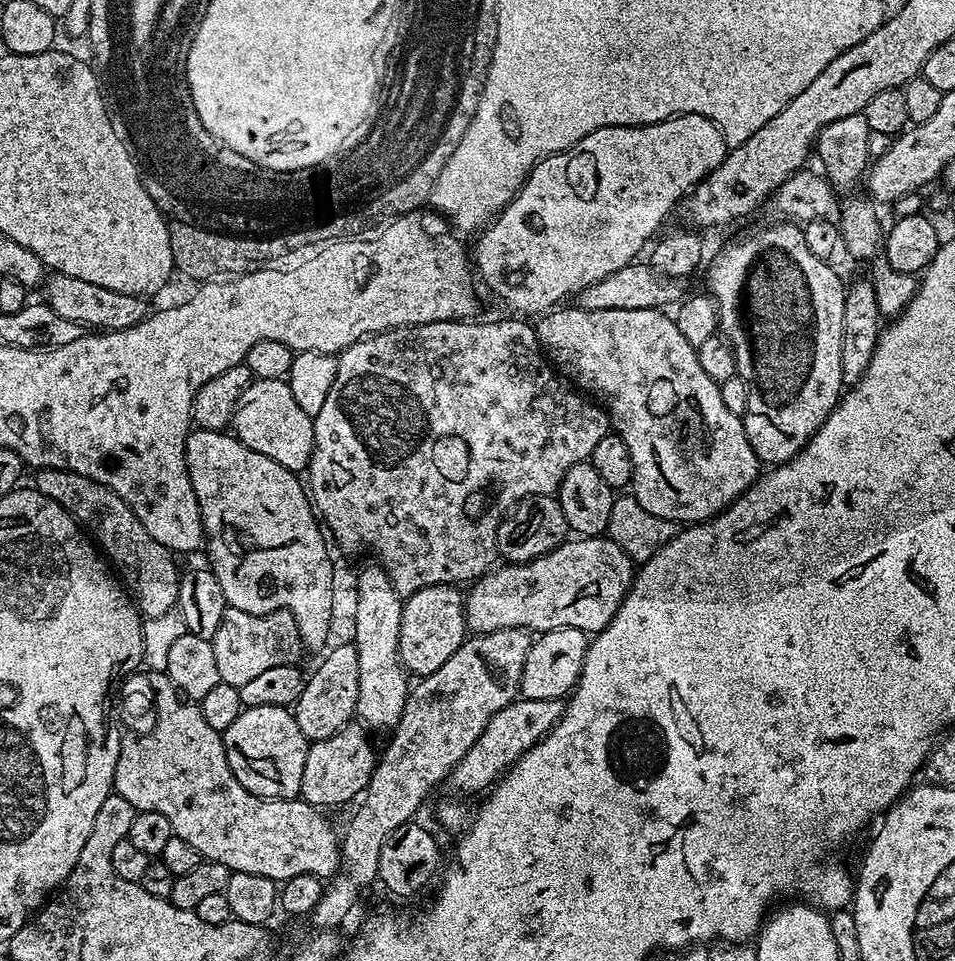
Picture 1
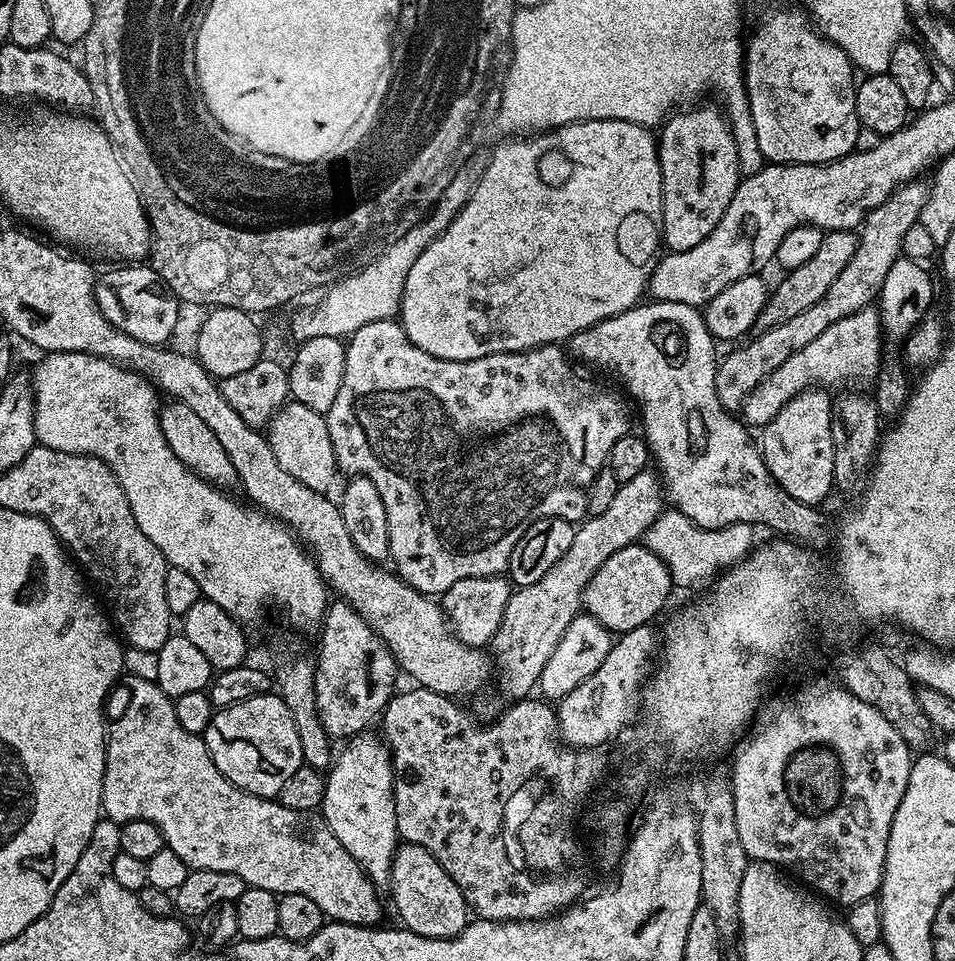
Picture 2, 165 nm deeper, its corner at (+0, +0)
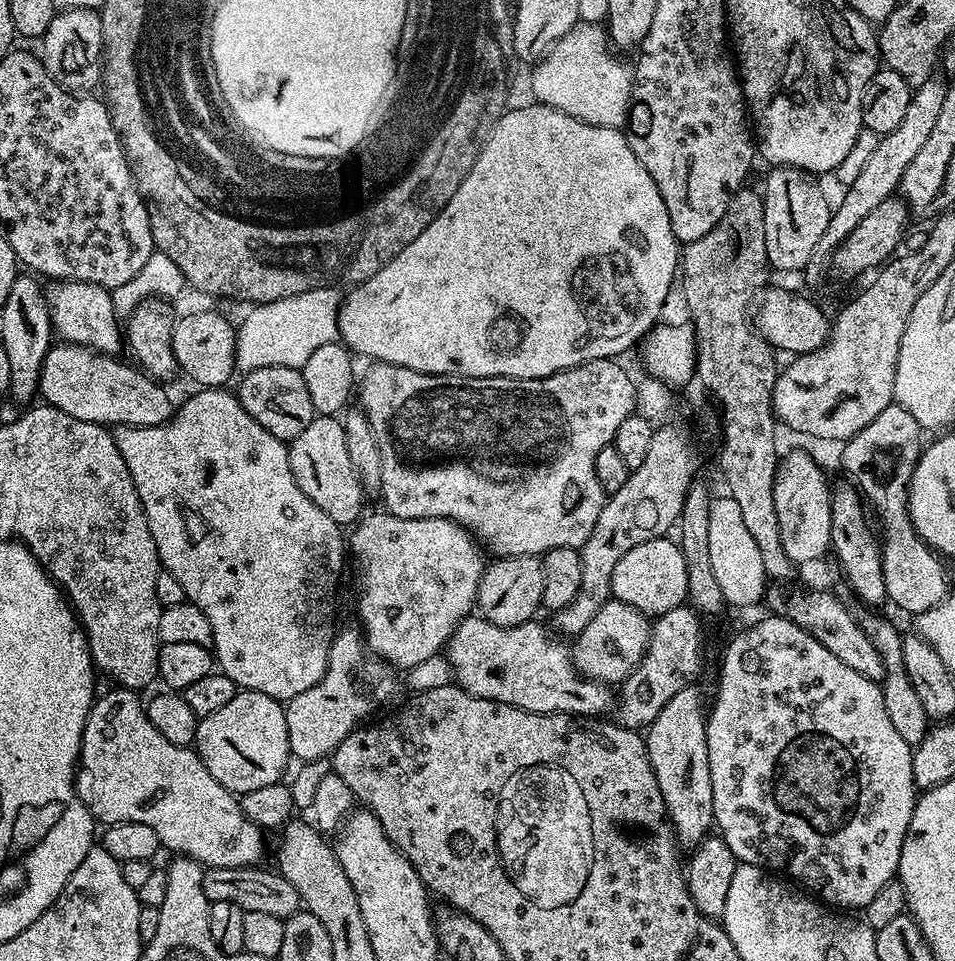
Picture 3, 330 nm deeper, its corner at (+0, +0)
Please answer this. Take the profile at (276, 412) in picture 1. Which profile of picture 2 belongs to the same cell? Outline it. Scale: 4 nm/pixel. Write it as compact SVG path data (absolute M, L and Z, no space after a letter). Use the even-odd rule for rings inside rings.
M289 402L276 411L276 416L267 426L266 435L270 450L274 450L274 458L278 458L278 466L282 466L286 474L294 474L302 486L310 486L310 490L315 492L329 491L328 487L338 477L338 469L328 421L321 413L310 410L310 406Z

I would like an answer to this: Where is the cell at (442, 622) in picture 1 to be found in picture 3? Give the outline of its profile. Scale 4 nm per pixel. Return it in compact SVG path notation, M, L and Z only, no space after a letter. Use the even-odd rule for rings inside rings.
M506 556L496 558L485 567L478 582L476 608L479 615L494 626L509 628L533 619L542 608L544 565L539 556Z

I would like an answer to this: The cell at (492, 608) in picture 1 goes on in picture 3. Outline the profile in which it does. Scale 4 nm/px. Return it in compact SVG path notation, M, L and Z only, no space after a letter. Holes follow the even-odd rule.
M672 538L642 542L623 558L618 558L618 566L614 566L612 575L611 599L626 602L626 606L634 606L634 610L649 618L681 607L688 599L688 582L686 558L682 558L679 543Z

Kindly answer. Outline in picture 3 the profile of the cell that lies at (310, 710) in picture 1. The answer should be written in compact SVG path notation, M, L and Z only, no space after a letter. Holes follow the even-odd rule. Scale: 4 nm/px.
M387 510L379 511L373 516L365 515L346 540L351 555L352 552L356 555L356 568L360 571L359 623L365 645L373 656L387 660L397 669L407 670L437 655L447 645L456 625L476 608L478 582L486 567L485 553L472 533L453 520L407 520Z

